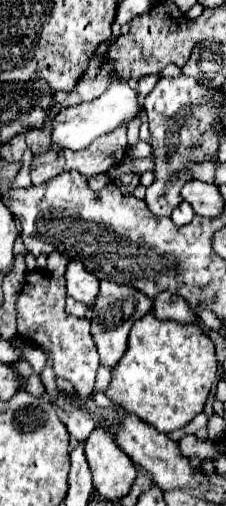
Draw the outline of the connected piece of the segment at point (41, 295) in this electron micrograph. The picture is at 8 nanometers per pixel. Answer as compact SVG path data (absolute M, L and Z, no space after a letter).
M32 270L26 274L26 284L16 300L18 312L18 334L28 336L40 348L50 350L53 357L53 370L56 376L70 381L78 395L87 399L94 390L96 370L100 358L90 336L90 320L74 318L64 312L64 278L50 278L50 274Z

